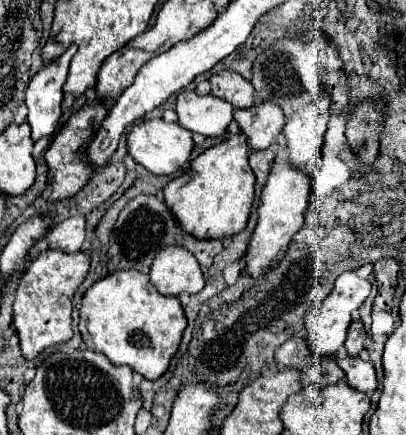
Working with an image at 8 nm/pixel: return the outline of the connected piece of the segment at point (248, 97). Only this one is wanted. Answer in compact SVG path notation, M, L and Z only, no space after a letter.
M224 70L210 76L210 86L212 86L212 96L218 96L234 104L234 108L250 108L254 104L252 84L236 72Z

